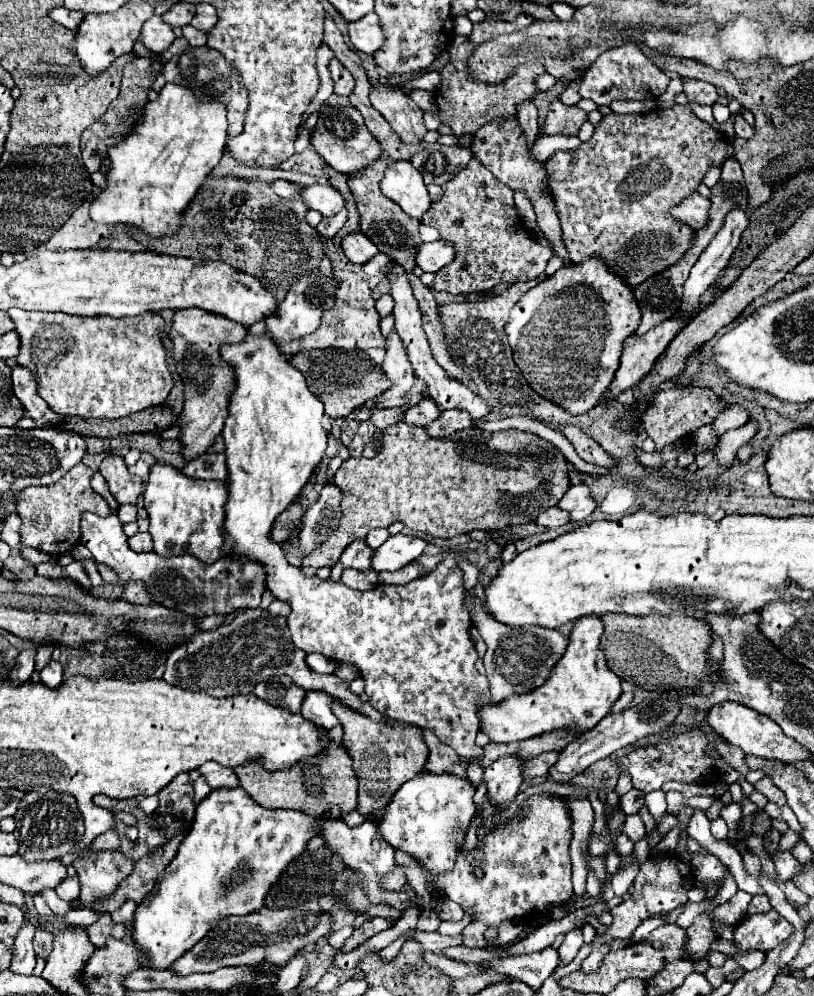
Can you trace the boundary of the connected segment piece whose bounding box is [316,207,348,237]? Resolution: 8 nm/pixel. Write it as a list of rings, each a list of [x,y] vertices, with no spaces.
[[[344,207],[338,215],[334,215],[334,217],[324,217],[316,229],[318,229],[318,233],[320,233],[322,237],[334,237],[334,235],[344,227],[346,219],[348,219],[348,209]]]

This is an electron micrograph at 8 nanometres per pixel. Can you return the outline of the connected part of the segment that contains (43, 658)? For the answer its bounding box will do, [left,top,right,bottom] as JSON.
[36,643,54,671]

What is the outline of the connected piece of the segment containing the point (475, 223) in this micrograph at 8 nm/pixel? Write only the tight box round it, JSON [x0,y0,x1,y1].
[422,157,552,293]

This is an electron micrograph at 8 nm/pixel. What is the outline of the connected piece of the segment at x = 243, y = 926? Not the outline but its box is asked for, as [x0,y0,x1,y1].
[170,901,334,975]

